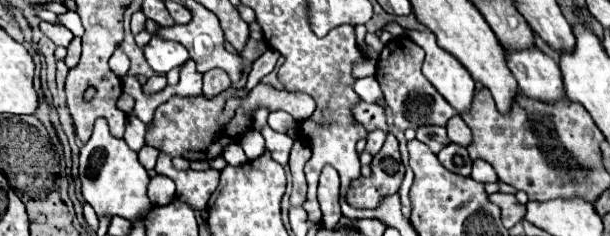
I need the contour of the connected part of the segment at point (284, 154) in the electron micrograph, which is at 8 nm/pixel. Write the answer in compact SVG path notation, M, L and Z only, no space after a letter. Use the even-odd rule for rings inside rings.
M268 125L262 127L260 133L262 133L262 137L266 139L266 149L268 149L270 157L272 157L274 161L278 161L280 165L286 165L294 139L290 139L286 133L278 133L278 131L270 129Z

